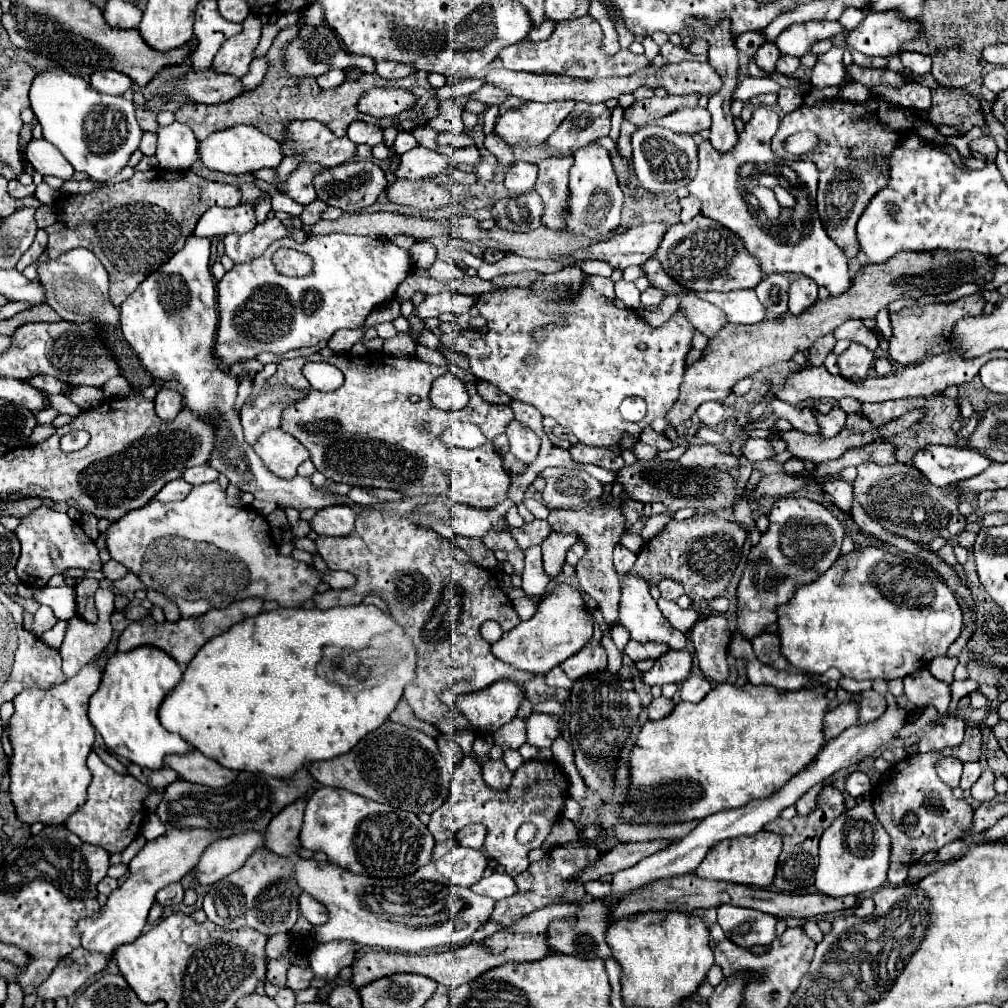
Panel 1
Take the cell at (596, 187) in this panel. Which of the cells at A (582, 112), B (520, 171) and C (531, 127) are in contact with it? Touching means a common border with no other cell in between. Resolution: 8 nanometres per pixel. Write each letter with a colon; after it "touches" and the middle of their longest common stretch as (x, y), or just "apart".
A: touches (580, 147)
B: apart
C: apart

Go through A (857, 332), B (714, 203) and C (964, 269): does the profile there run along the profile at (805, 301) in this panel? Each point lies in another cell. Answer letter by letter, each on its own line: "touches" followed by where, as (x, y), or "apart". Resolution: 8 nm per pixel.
A: apart
B: touches (807, 277)
C: touches (803, 311)

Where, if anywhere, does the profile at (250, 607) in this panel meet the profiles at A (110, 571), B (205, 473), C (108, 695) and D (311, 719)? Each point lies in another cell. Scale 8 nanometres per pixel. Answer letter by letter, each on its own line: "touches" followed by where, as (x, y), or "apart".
A: apart
B: apart
C: touches (156, 647)
D: touches (218, 635)

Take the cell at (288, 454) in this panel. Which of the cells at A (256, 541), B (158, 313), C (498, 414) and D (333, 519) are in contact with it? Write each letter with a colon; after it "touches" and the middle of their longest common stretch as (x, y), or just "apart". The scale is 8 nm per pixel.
A: apart
B: touches (268, 469)
C: touches (296, 439)
D: apart

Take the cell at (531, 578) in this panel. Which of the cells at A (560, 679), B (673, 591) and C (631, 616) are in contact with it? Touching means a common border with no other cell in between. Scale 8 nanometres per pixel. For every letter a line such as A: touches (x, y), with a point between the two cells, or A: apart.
A: apart
B: apart
C: apart

